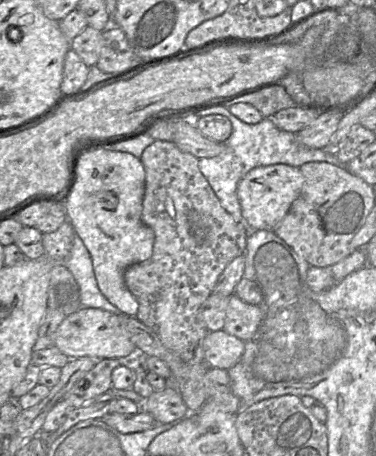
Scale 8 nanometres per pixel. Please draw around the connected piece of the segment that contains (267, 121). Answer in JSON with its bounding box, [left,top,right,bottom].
[198,114,347,223]

